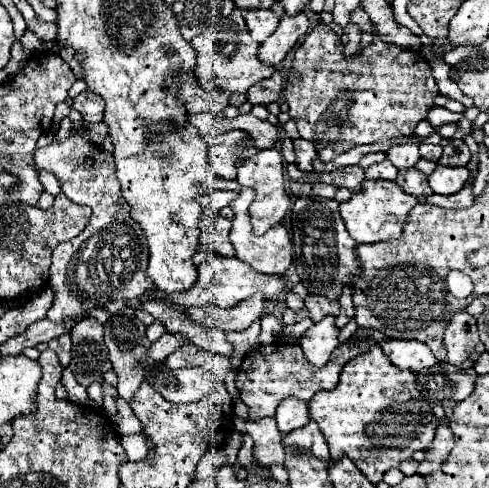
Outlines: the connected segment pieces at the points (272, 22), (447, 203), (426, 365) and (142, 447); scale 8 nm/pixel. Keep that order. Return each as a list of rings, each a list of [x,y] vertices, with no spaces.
[[[251,9],[245,13],[245,21],[247,21],[247,29],[251,31],[253,39],[257,43],[263,43],[263,39],[267,39],[271,35],[271,31],[277,27],[279,17],[269,9]]]
[[[465,187],[453,195],[439,195],[439,193],[433,193],[427,197],[427,203],[431,205],[439,205],[443,209],[465,209],[473,203],[473,191],[471,187]]]
[[[393,339],[393,341],[383,341],[381,343],[385,355],[393,361],[393,365],[397,365],[399,369],[409,369],[413,373],[431,369],[433,365],[437,365],[439,361],[435,359],[433,351],[415,339]]]
[[[121,435],[121,443],[123,443],[123,449],[125,449],[129,461],[137,463],[147,457],[147,443],[145,443],[143,435],[131,435],[131,437]]]

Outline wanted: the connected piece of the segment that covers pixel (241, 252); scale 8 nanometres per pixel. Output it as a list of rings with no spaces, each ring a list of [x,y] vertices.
[[[217,178],[217,189],[235,191],[237,197],[229,203],[229,207],[233,209],[235,217],[233,217],[233,227],[231,227],[231,243],[235,247],[235,255],[249,263],[255,271],[259,273],[267,273],[267,275],[283,275],[291,261],[293,261],[293,243],[291,243],[291,235],[287,231],[285,225],[275,225],[271,227],[271,231],[267,231],[265,235],[255,235],[251,229],[251,221],[249,221],[249,205],[251,205],[251,189],[239,185],[236,180],[226,180],[224,178]]]

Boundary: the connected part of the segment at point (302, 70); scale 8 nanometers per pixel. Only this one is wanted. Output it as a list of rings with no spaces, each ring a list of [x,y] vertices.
[[[319,23],[295,51],[283,95],[299,135],[315,143],[323,163],[357,145],[411,135],[417,123],[427,119],[439,95],[433,69],[419,51],[385,43],[375,25],[371,25],[371,35],[371,45],[347,57],[345,43],[325,23]]]

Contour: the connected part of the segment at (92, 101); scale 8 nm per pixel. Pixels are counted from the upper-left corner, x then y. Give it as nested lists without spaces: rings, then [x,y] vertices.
[[[89,89],[73,99],[73,109],[79,111],[83,119],[89,123],[103,121],[103,99],[99,99],[99,95],[95,95]]]

